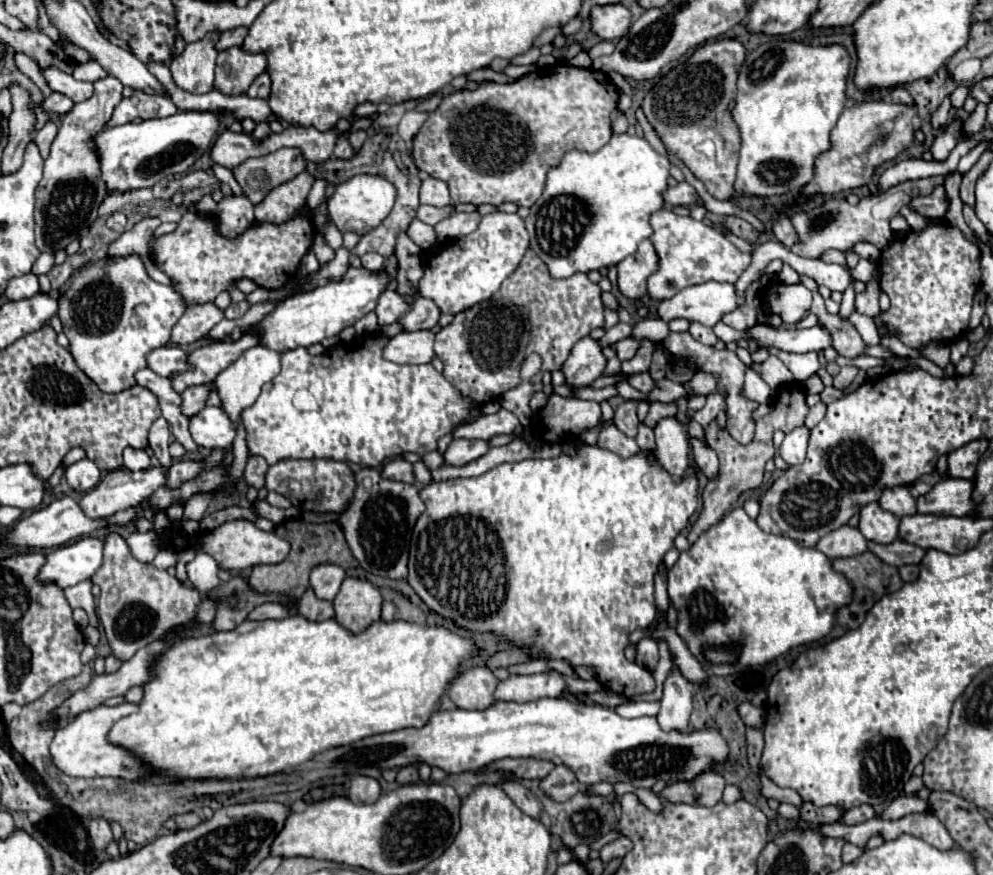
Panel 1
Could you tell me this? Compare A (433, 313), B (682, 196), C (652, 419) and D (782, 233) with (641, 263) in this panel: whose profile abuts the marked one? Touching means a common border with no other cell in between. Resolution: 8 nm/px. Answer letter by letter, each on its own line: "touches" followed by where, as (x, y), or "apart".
A: apart
B: apart
C: apart
D: apart

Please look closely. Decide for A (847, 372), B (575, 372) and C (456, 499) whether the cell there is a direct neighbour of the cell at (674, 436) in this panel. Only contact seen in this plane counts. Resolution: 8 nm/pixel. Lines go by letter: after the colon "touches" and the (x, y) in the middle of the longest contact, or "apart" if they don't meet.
A: apart
B: apart
C: touches (669, 472)

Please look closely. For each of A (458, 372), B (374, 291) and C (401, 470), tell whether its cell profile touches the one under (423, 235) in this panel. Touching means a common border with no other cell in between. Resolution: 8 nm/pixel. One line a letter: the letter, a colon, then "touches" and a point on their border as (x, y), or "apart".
A: apart
B: apart
C: apart

